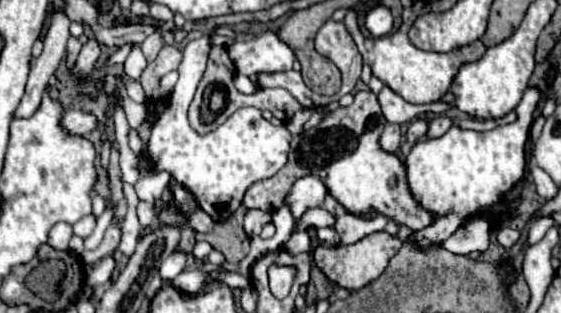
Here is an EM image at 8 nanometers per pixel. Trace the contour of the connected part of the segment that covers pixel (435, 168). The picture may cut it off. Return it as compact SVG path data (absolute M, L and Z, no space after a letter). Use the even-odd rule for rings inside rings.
M527 88L521 104L515 108L517 120L513 124L497 126L487 132L461 130L459 126L451 126L451 130L441 138L421 140L413 146L411 154L405 158L411 192L431 212L439 214L439 220L433 226L415 232L415 242L421 242L423 246L439 244L441 240L449 238L461 224L465 224L473 214L501 202L505 194L523 178L525 142L539 98L541 92L537 88Z

